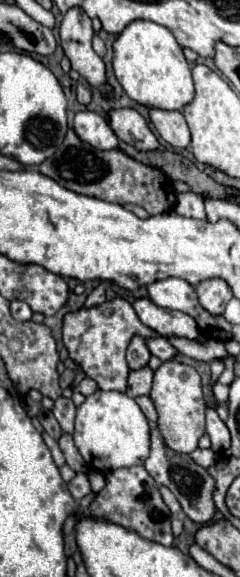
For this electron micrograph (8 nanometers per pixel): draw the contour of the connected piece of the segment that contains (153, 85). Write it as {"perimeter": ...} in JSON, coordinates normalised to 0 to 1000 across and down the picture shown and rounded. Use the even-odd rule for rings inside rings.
{"perimeter":[[[625,35],[542,38],[475,69],[475,128],[525,163],[592,184],[642,184],[683,191],[758,191],[800,173],[808,142],[792,111],[758,94],[758,80],[717,55]]]}

